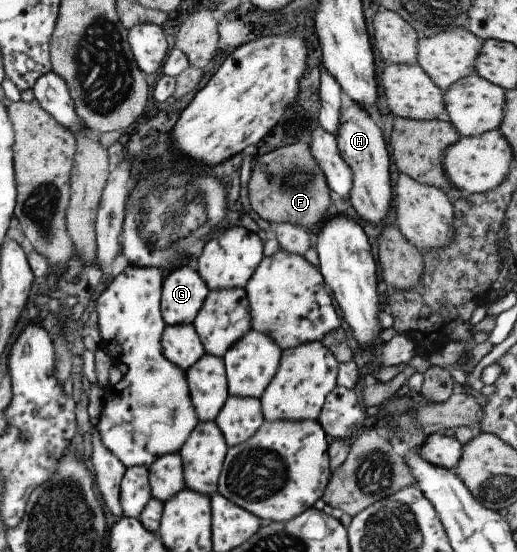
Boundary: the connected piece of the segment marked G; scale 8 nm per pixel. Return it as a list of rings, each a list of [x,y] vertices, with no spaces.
[[[194,266],[172,269],[161,282],[159,309],[164,324],[191,323],[208,291]]]

